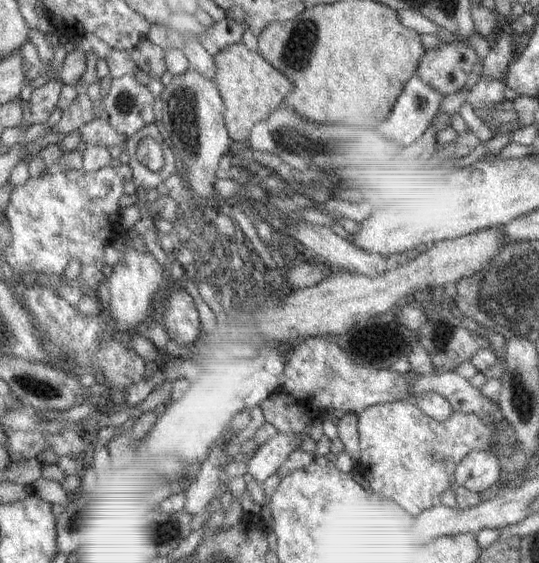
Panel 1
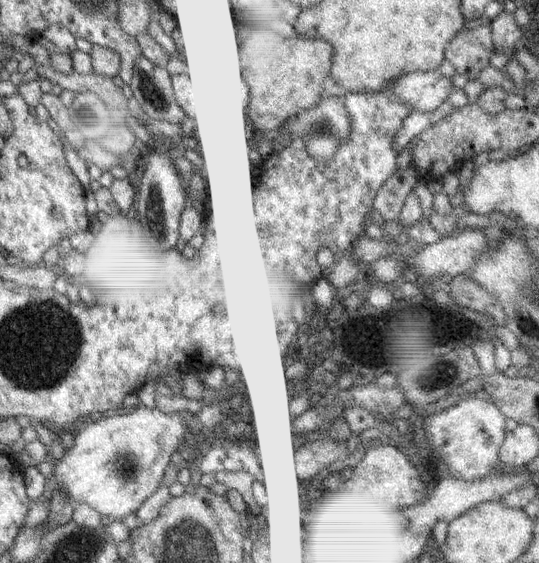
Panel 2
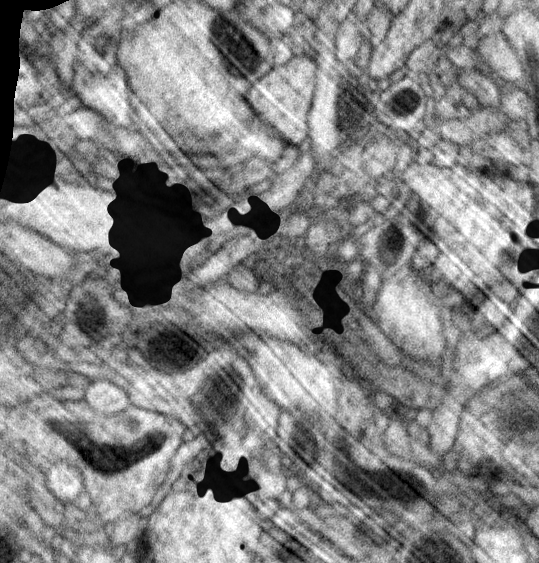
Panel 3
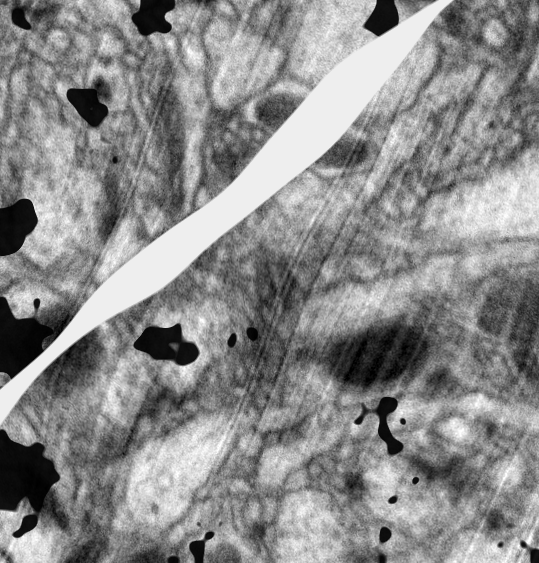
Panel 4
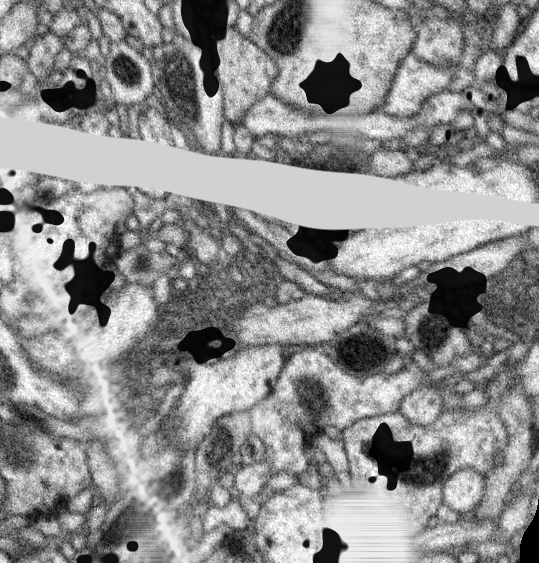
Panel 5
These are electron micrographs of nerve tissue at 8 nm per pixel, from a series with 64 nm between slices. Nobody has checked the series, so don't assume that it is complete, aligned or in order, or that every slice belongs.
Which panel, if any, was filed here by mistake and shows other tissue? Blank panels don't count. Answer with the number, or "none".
none

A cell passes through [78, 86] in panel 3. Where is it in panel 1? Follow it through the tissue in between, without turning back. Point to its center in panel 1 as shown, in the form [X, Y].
[413, 111]

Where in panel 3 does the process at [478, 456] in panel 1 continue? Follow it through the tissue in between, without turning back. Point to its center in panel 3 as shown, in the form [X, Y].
[64, 483]

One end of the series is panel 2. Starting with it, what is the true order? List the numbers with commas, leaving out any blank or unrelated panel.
2, 4, 1, 5, 3

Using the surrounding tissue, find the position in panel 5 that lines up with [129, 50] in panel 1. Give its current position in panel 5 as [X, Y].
[121, 15]

